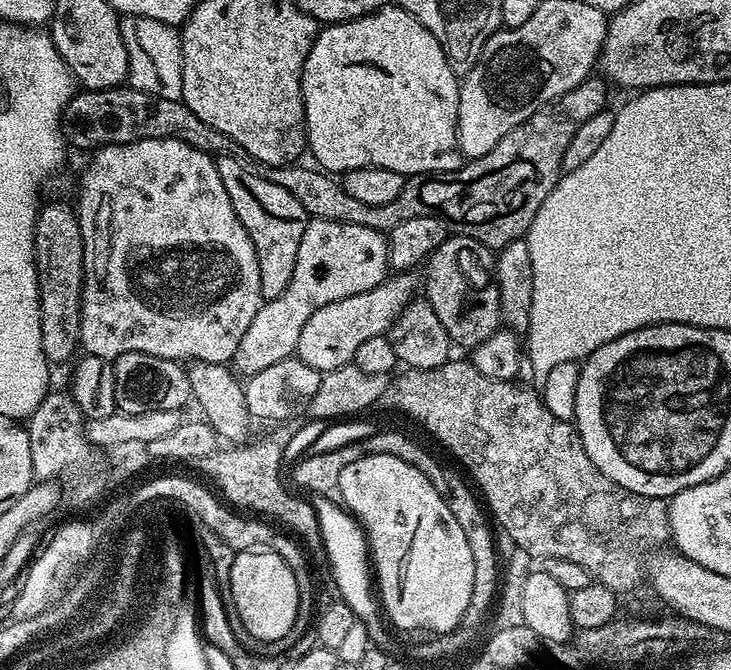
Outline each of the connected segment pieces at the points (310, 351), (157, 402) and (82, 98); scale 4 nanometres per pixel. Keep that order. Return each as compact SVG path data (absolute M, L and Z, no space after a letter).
M412 272L392 274L377 288L362 294L354 294L350 298L342 298L338 302L330 302L322 306L322 310L314 310L314 314L306 318L302 334L298 334L295 359L306 362L306 366L321 374L353 363L358 346L362 346L366 338L385 335L395 324L396 319L404 313L404 309L412 303L418 292L418 280L414 277Z
M131 352L111 361L111 365L117 412L126 414L150 414L150 410L180 412L183 404L192 400L187 371L175 360Z
M131 86L77 91L64 107L62 131L65 141L71 147L73 144L76 148L88 148L87 150L105 148L111 144L129 144L139 140L162 138L163 140L185 140L188 144L201 148L203 152L211 153L216 140L218 141L216 131L206 122L202 122L202 118L198 118L198 114L191 112L181 101L151 96Z

